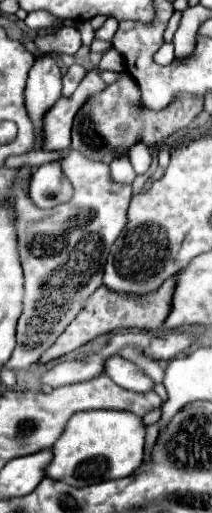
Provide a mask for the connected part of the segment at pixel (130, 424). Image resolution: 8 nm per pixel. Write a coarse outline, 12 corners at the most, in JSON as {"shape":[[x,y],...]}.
{"shape":[[80,411],[46,477],[84,487],[132,475],[146,425],[130,411]]}

